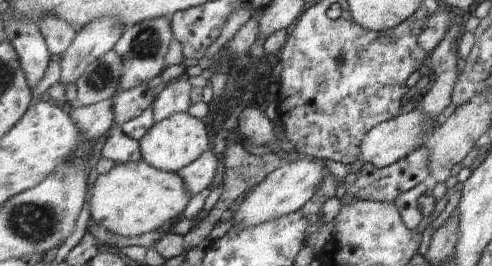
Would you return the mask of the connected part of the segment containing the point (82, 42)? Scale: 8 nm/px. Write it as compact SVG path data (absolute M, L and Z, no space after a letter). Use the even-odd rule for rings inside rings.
M101 18L77 32L71 47L59 59L59 81L76 84L84 69L101 54L111 51L121 39L125 26L114 18Z

